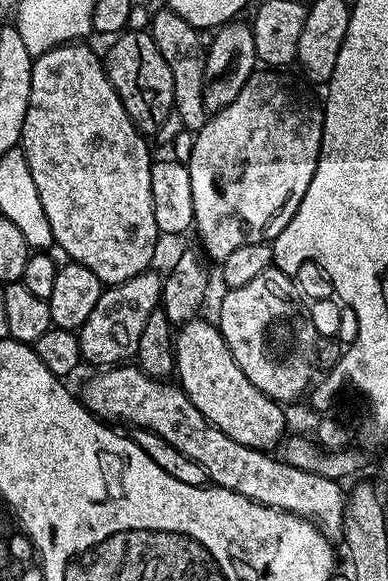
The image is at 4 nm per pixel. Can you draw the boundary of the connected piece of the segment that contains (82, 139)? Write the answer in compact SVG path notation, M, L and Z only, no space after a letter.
M74 42L72 44L60 44L58 48L52 48L47 50L42 56L36 57L33 60L33 68L31 69L31 90L29 91L29 105L27 106L27 114L25 115L25 121L21 127L21 138L19 141L19 147L22 152L25 153L27 158L27 166L31 166L31 178L35 178L35 186L39 190L39 202L43 202L43 214L47 214L47 222L51 222L51 230L53 231L53 238L56 247L62 248L66 252L68 259L74 264L82 264L87 266L87 270L91 270L91 274L95 274L100 278L102 285L110 286L114 284L121 284L127 282L128 279L135 278L141 272L146 271L150 267L149 264L153 260L153 255L157 252L157 240L159 241L159 233L155 226L155 206L151 202L151 170L155 163L154 157L149 157L149 148L145 145L146 137L142 133L138 132L137 127L133 125L133 120L127 114L127 110L123 106L123 102L119 98L119 94L115 94L115 90L111 86L109 76L105 72L105 66L100 55L96 56L91 49L88 48L88 43Z

